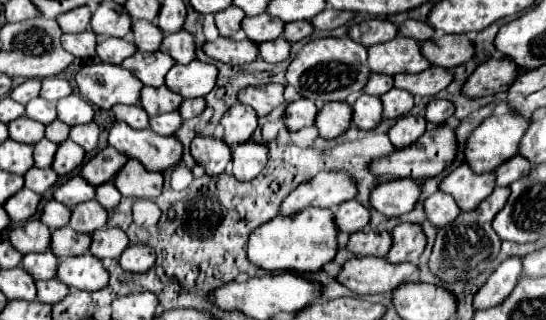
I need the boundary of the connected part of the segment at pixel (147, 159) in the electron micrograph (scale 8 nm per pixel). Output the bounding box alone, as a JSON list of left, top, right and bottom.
[109,121,181,171]

